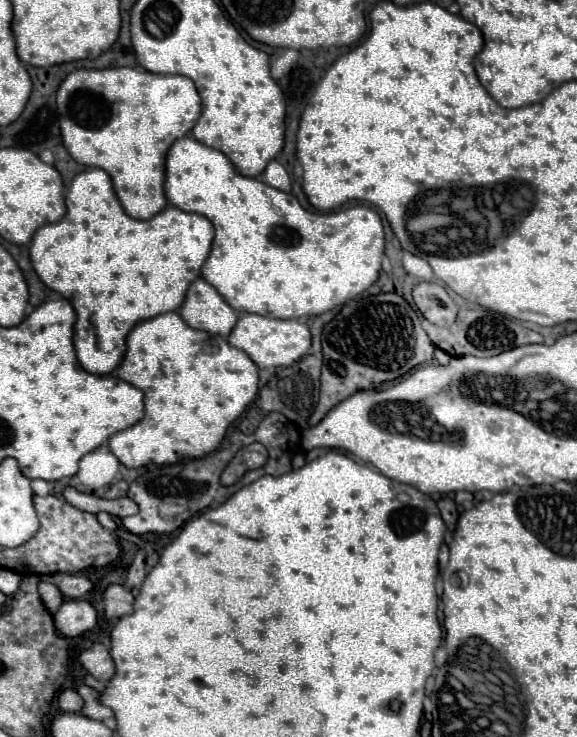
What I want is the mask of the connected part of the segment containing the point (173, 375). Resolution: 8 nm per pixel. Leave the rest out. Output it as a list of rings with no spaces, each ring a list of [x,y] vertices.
[[[176,312],[138,322],[128,334],[126,346],[128,350],[118,368],[118,376],[144,392],[146,414],[138,424],[114,434],[108,440],[108,446],[128,468],[140,468],[148,462],[172,464],[182,458],[200,458],[214,452],[228,426],[242,416],[258,395],[258,368],[252,358],[244,350],[230,346],[228,340],[218,334],[190,328]]]

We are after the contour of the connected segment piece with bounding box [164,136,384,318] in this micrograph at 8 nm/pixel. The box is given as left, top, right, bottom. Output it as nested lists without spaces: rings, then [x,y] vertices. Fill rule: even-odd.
[[[184,136],[170,146],[164,190],[172,206],[202,214],[214,224],[216,236],[212,252],[202,266],[202,278],[212,282],[236,310],[268,318],[318,316],[362,294],[378,280],[384,256],[384,228],[380,216],[368,206],[358,204],[336,212],[304,210],[292,194],[276,190],[256,178],[242,176],[224,152],[204,146],[192,136]]]

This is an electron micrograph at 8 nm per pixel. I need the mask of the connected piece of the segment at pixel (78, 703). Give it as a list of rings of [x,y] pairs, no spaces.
[[[64,690],[58,696],[58,704],[60,704],[62,712],[74,712],[74,714],[78,714],[82,710],[82,706],[84,706],[84,700],[80,698],[80,694],[76,690]]]

